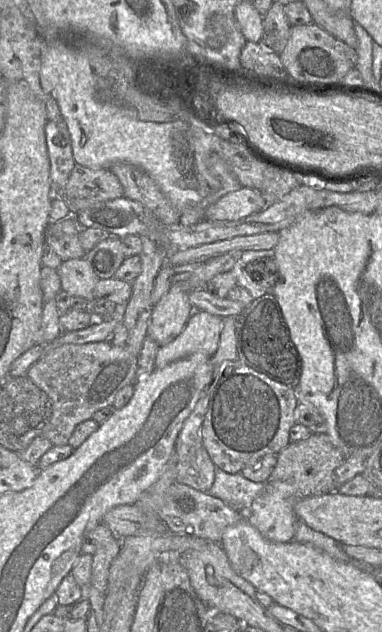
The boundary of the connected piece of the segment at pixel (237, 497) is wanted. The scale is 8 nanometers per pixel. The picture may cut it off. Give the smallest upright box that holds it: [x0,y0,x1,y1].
[207,465,265,519]

